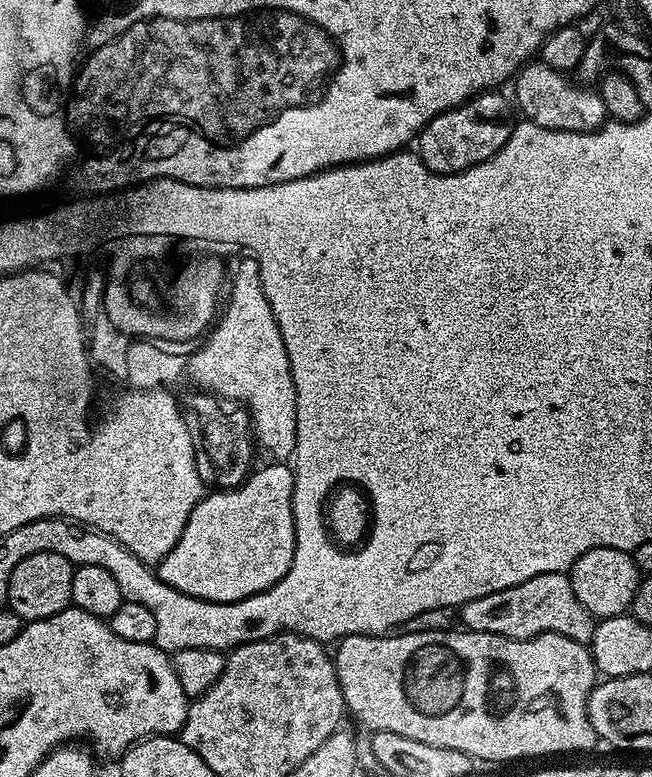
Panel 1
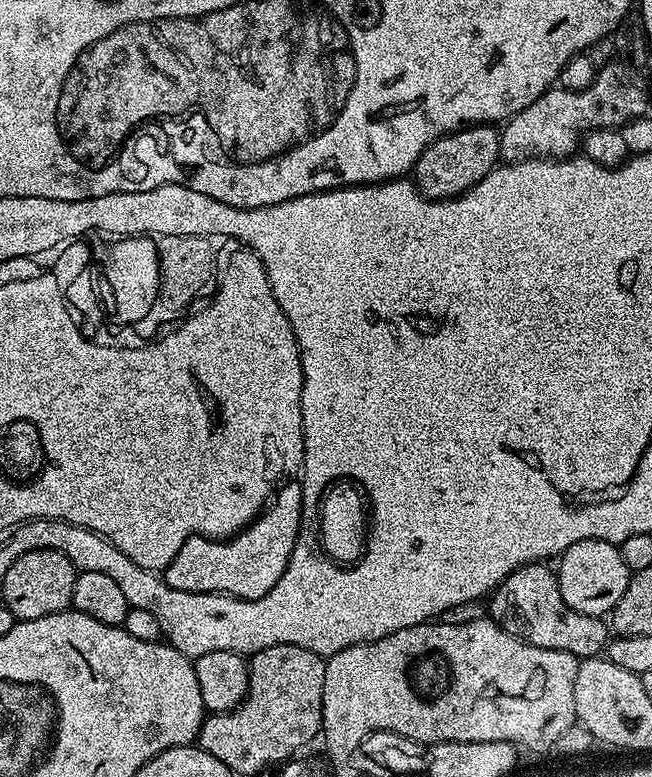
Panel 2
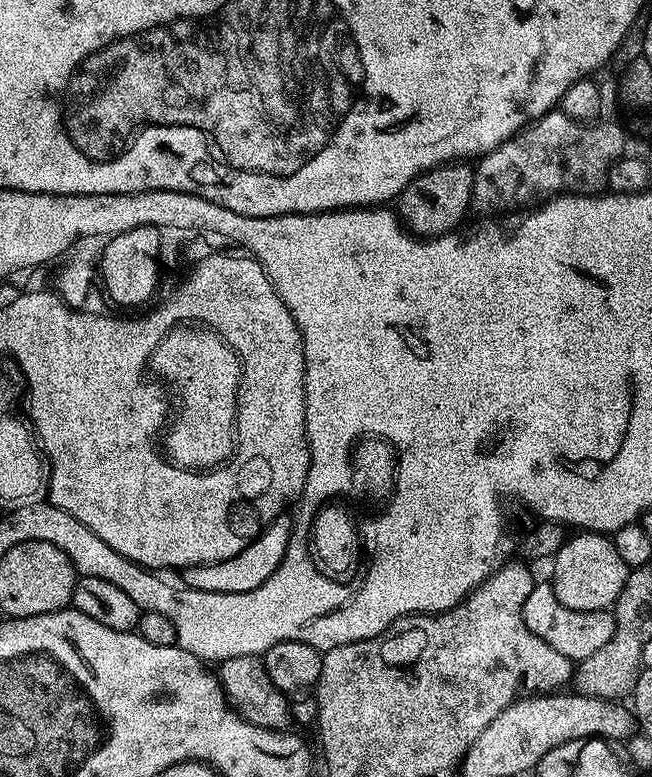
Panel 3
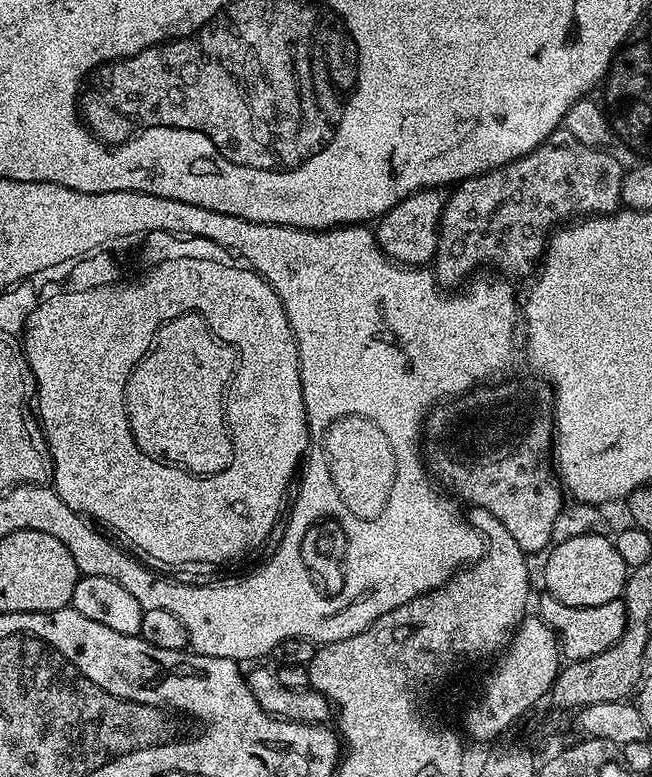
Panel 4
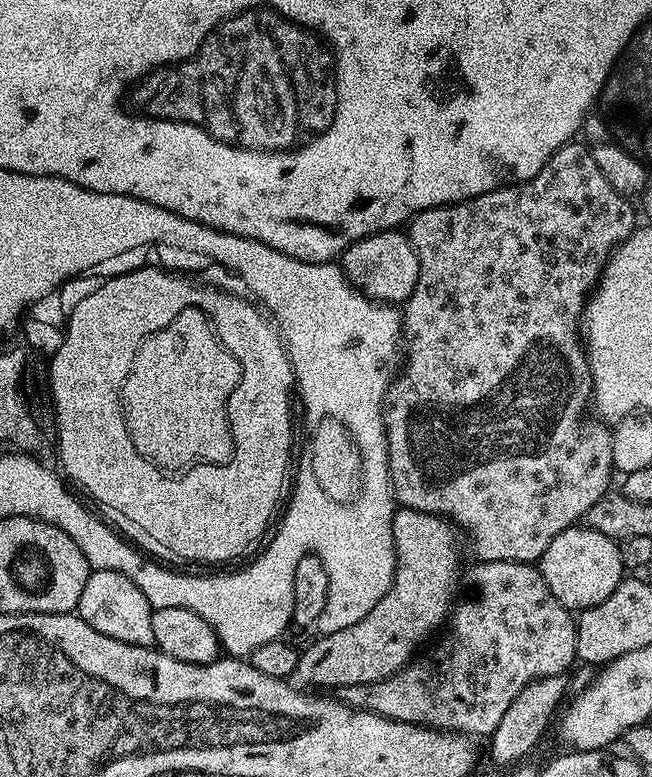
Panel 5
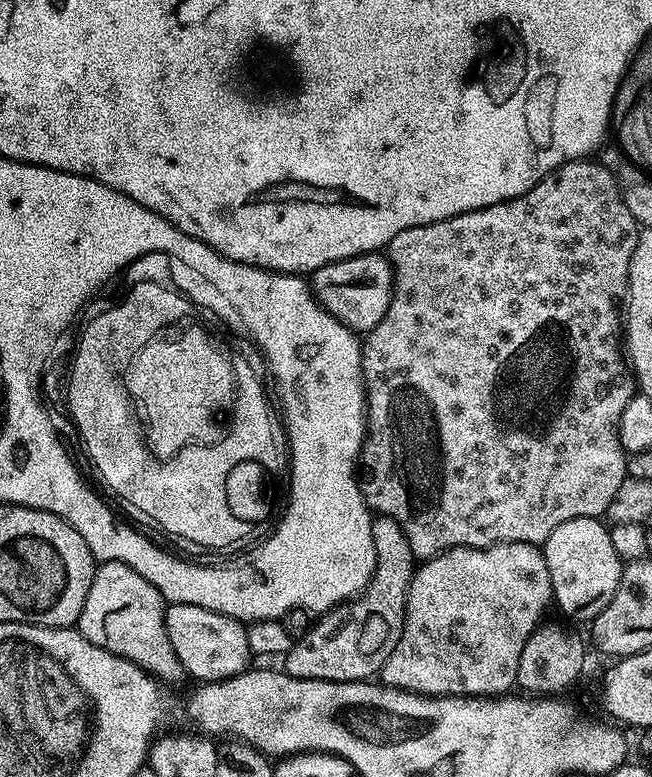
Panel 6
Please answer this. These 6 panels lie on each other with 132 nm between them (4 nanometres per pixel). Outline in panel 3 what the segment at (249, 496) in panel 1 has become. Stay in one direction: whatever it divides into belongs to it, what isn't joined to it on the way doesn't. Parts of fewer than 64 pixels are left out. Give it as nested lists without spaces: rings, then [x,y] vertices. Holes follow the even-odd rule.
[[[286,514],[276,516],[234,558],[216,564],[192,565],[183,569],[181,583],[190,589],[206,590],[208,593],[246,593],[264,584],[285,557],[286,546],[292,536],[293,519]]]

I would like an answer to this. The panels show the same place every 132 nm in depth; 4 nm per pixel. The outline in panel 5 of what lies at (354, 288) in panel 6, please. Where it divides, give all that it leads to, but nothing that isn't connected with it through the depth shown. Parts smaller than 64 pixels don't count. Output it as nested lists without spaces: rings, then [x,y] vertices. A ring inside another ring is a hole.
[[[400,230],[376,232],[373,236],[354,242],[339,257],[346,278],[369,300],[378,300],[389,306],[403,305],[412,296],[418,282],[420,267],[418,254],[407,235]]]

